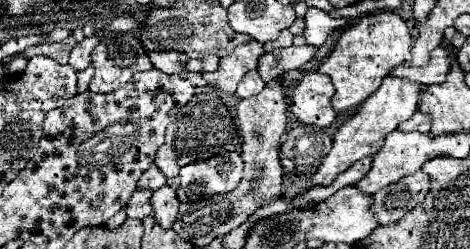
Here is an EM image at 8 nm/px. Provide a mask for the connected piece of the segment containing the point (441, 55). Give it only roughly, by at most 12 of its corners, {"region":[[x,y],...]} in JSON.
{"region":[[437,46],[425,66],[399,66],[389,74],[425,86],[445,82],[449,48]]}

